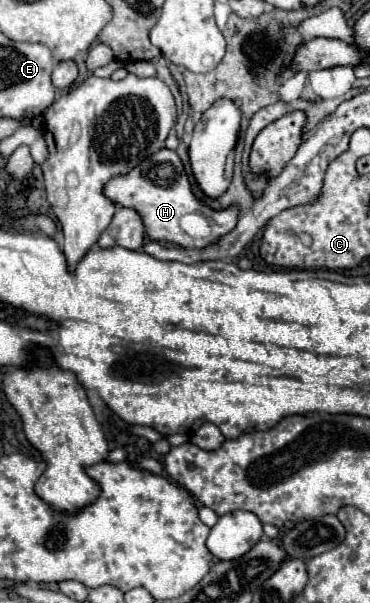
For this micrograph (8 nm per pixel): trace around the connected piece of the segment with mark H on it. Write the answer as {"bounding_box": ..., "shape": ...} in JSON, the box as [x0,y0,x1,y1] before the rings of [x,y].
{"bounding_box":[105,149,239,249],"shape":[[[161,149],[159,153],[145,159],[131,173],[113,177],[105,185],[105,195],[121,207],[133,207],[135,211],[139,211],[149,239],[173,243],[187,249],[205,249],[207,245],[217,243],[223,235],[235,229],[239,219],[237,205],[215,211],[201,199],[197,199],[179,155],[171,149]]]}

